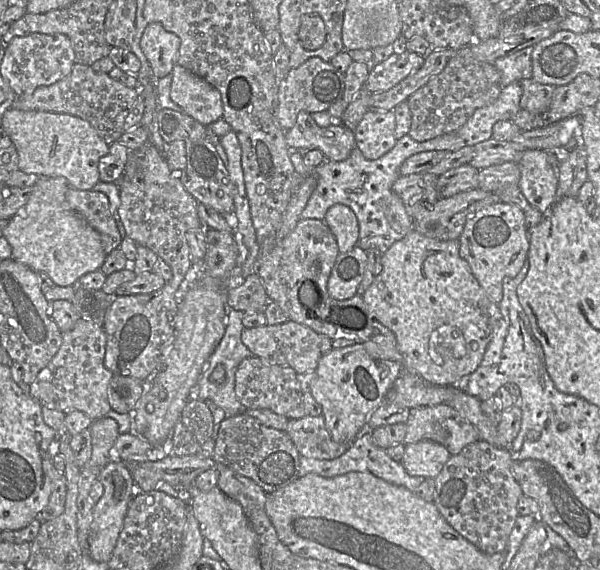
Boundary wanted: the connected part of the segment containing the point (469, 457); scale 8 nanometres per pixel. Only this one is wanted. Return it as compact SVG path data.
M478 440L465 446L460 453L451 455L435 477L434 504L447 523L465 539L486 554L504 552L508 537L518 517L518 500L523 495L511 471L514 454L510 449L495 447Z

